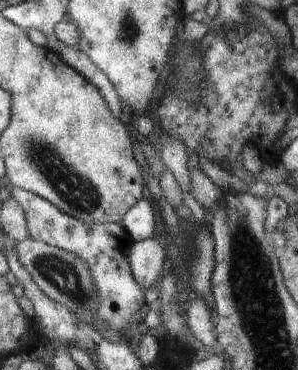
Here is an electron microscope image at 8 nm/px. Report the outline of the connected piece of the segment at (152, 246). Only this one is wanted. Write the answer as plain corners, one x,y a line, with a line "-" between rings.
153,237
140,239
131,245
129,266
137,284
145,289
152,288
157,282
164,261
164,250

